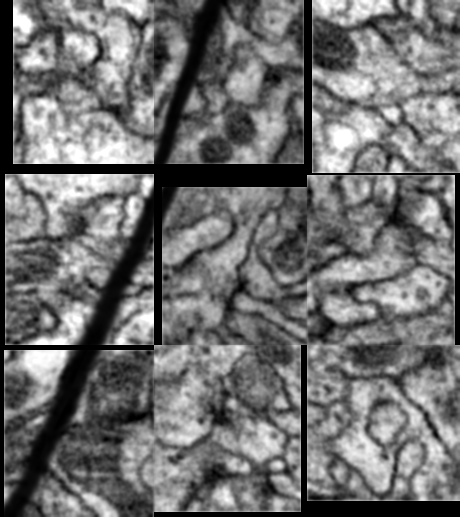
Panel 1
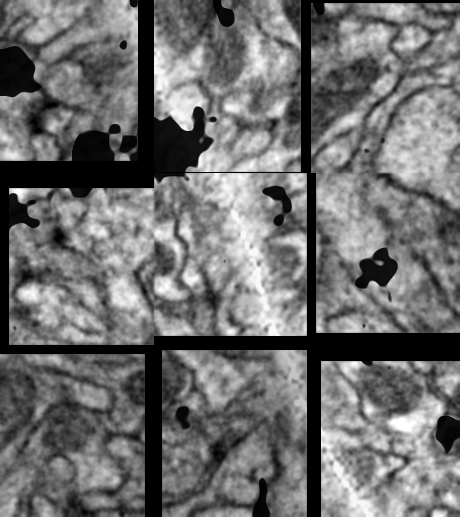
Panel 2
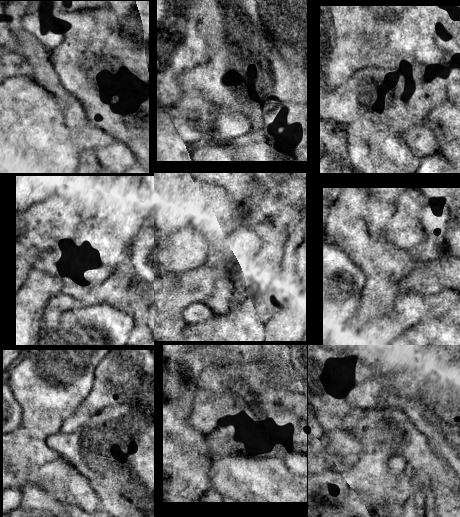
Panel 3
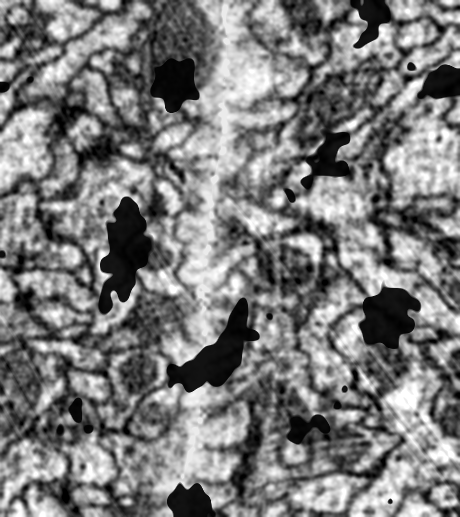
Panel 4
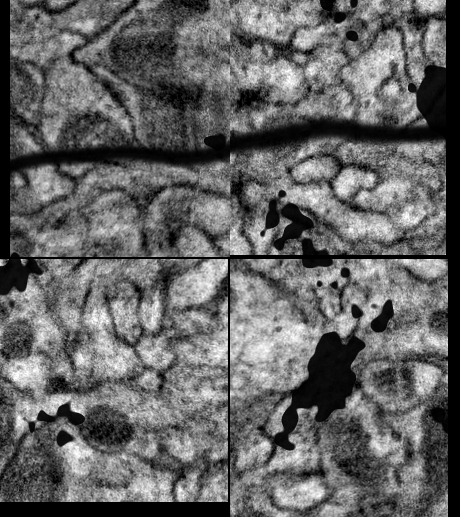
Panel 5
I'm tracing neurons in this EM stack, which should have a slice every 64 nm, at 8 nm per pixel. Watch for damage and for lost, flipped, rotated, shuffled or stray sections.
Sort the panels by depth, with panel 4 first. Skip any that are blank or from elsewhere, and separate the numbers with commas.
4, 2, 3, 5, 1

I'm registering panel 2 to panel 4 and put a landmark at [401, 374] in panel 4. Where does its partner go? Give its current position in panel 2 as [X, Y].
[407, 401]

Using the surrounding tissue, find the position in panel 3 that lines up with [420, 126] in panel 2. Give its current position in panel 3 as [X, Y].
[33, 124]

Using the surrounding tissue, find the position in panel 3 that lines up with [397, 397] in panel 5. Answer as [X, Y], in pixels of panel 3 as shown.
[201, 103]

